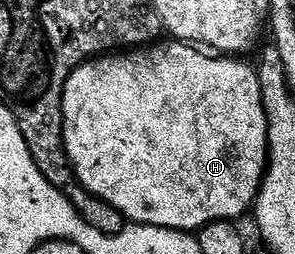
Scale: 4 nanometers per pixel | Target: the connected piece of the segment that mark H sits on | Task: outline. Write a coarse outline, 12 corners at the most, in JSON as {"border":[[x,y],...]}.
{"border":[[188,42],[80,64],[79,187],[125,221],[239,221],[268,162],[255,67]]}

